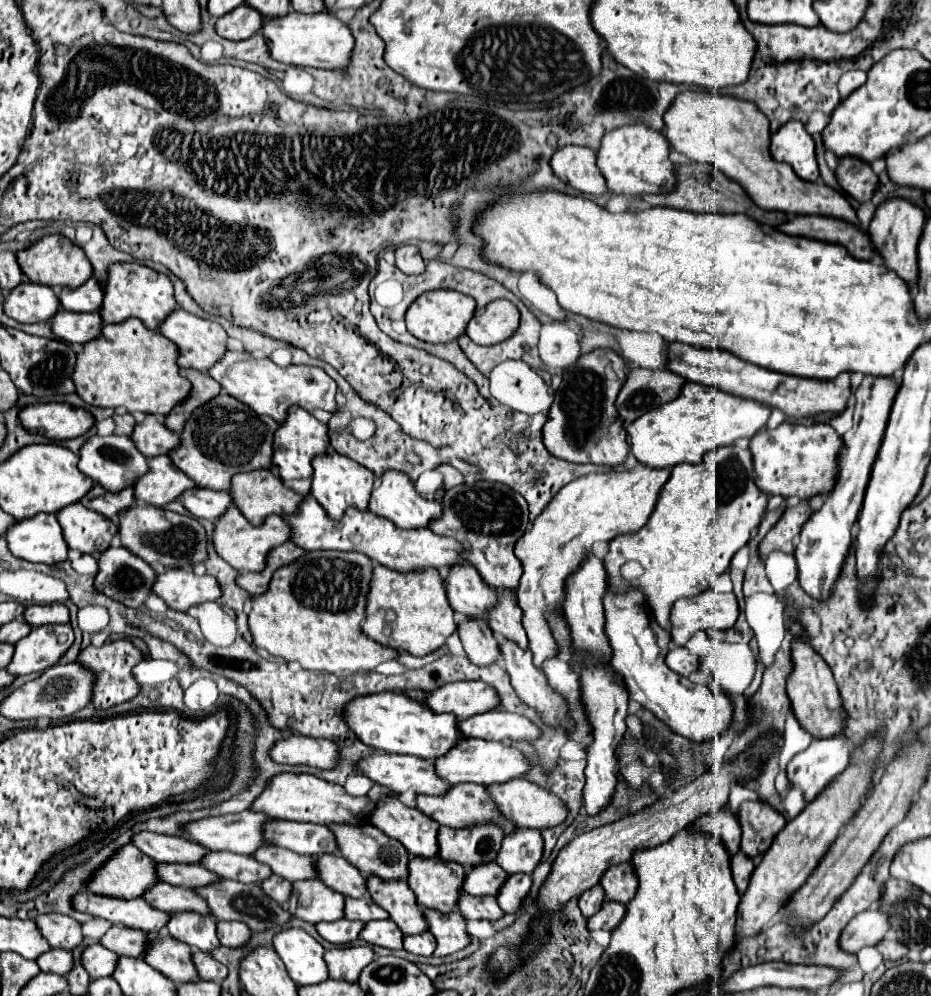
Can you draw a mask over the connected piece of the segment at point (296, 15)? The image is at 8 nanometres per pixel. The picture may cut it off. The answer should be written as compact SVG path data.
M288 12L284 16L264 16L262 36L274 60L294 66L312 66L328 70L346 68L346 60L350 60L350 52L354 48L352 32L336 16L330 16L330 12Z

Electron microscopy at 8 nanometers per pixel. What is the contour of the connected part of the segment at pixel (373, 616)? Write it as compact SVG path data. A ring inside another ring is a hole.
M382 564L374 566L366 602L366 620L362 624L362 632L368 638L412 656L426 656L440 648L454 630L454 610L446 600L442 576L436 568L426 568L422 572L394 572L382 568Z

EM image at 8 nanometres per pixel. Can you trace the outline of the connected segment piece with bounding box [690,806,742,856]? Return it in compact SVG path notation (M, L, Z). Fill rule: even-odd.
M726 806L724 810L720 810L714 816L702 816L698 818L690 832L700 832L700 834L712 834L714 838L718 838L720 842L724 842L726 850L730 856L734 856L734 852L740 850L740 824L736 822L736 816L732 814L730 806Z

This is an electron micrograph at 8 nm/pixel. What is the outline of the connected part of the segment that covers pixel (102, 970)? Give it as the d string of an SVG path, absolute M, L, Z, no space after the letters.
M94 944L94 946L88 946L84 950L82 964L90 972L92 980L104 978L104 976L112 976L114 970L116 970L116 964L118 964L118 954L110 952L102 944Z

